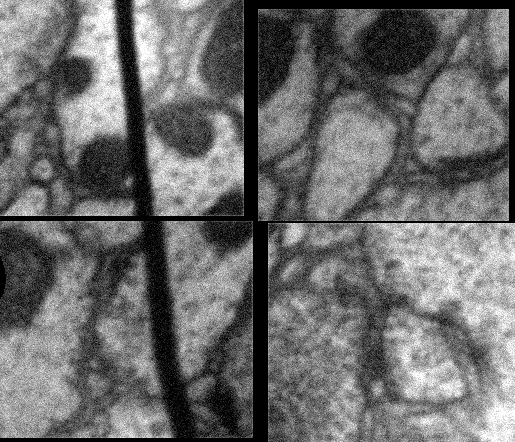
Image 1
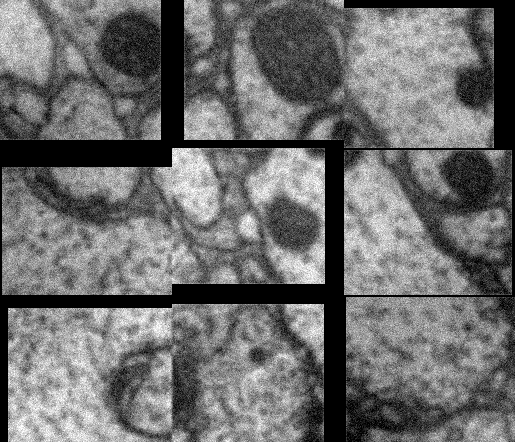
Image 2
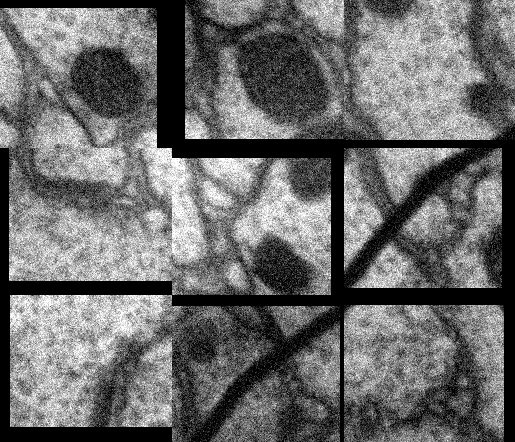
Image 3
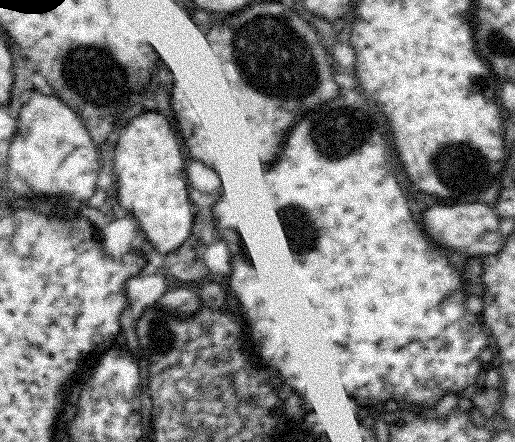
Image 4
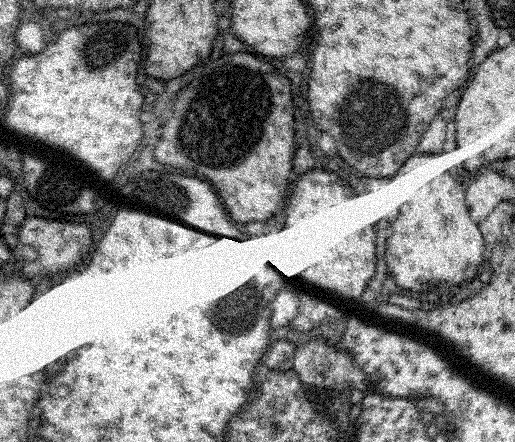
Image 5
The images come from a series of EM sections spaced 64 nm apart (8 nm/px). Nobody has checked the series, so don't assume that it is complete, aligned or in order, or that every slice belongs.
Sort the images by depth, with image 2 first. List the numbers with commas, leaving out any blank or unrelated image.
2, 5, 1, 3, 4

